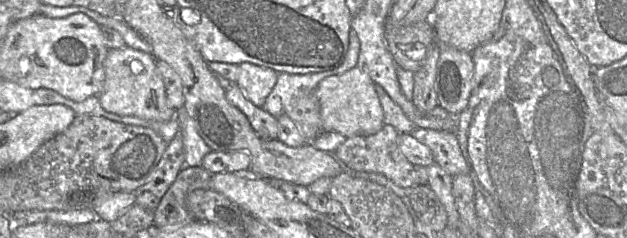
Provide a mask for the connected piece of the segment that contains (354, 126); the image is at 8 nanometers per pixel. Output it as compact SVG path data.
M355 67L338 76L323 79L314 90L320 104L324 131L340 133L346 138L376 134L384 126L383 110L374 82L361 68Z

